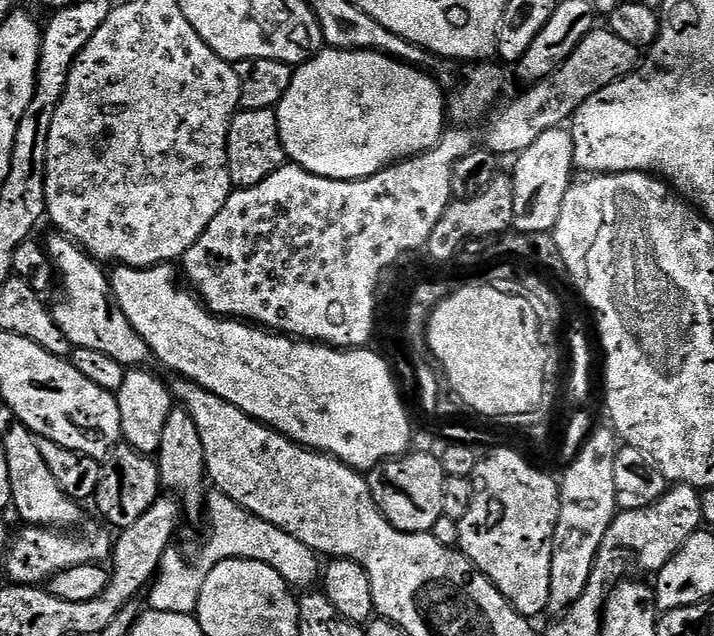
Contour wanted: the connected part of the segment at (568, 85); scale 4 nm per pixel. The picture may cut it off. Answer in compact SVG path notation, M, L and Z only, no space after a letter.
M597 27L562 62L562 66L554 74L544 80L525 87L521 96L516 96L488 124L488 142L486 148L496 153L500 158L515 157L526 146L532 145L546 130L567 125L572 115L598 90L610 86L614 81L629 76L638 67L638 50L630 42L622 42L618 34L607 27Z

